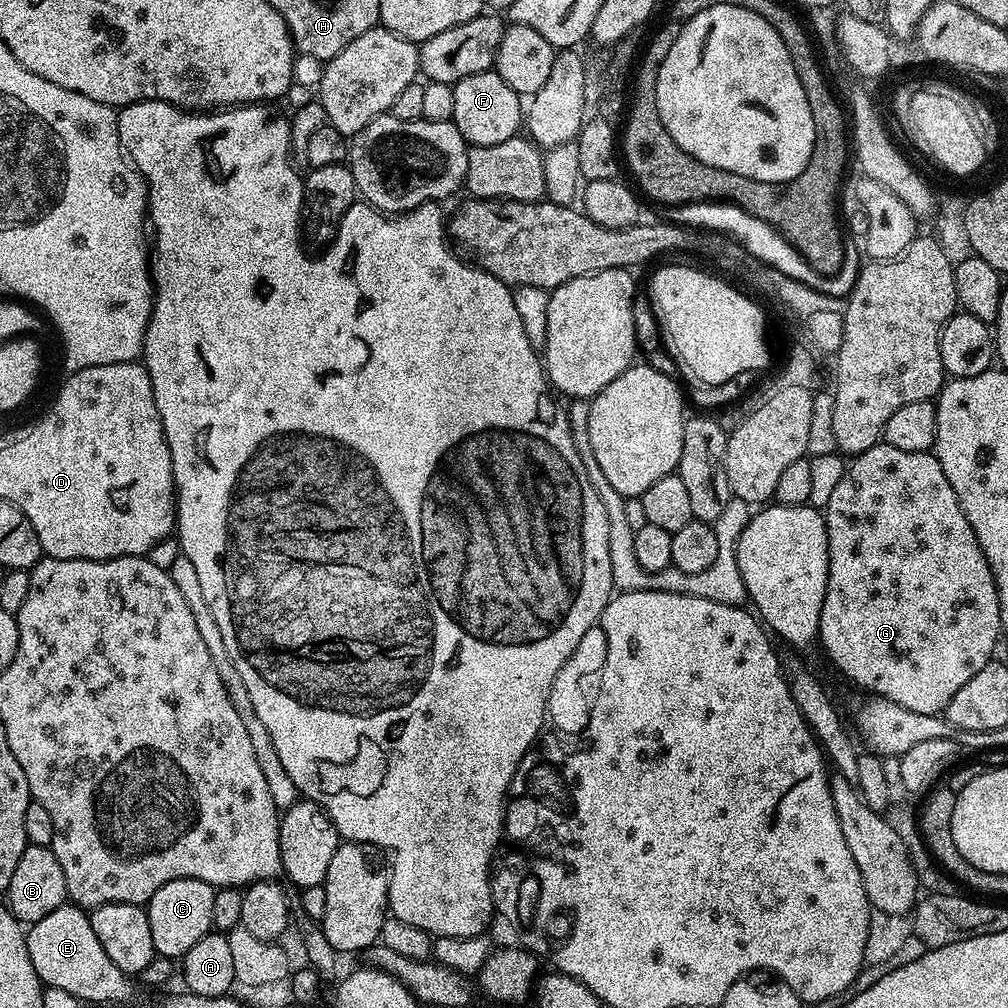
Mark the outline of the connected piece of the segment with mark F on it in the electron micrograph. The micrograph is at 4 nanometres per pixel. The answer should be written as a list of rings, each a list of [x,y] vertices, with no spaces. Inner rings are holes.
[[[494,70],[470,74],[454,85],[454,114],[451,121],[472,146],[494,146],[517,135],[522,128],[522,100]]]

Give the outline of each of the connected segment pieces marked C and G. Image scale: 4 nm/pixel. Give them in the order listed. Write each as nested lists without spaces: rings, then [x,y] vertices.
[[[182,878],[166,882],[148,899],[150,935],[154,937],[157,956],[182,958],[206,933],[213,931],[212,911],[214,910],[214,890],[206,882],[194,878]]]
[[[881,442],[861,452],[847,465],[842,482],[838,482],[823,513],[824,525],[828,527],[828,581],[820,615],[819,647],[824,647],[825,654],[836,663],[837,670],[858,687],[865,688],[865,693],[881,696],[883,700],[918,714],[934,716],[943,713],[950,698],[954,698],[954,694],[958,694],[958,690],[962,690],[962,686],[966,686],[966,682],[970,682],[986,662],[994,659],[995,652],[992,651],[1002,635],[996,579],[986,554],[982,554],[982,546],[978,546],[970,522],[966,522],[966,514],[958,502],[958,494],[954,494],[954,486],[950,486],[950,478],[946,478],[938,458],[931,451],[907,452]]]

